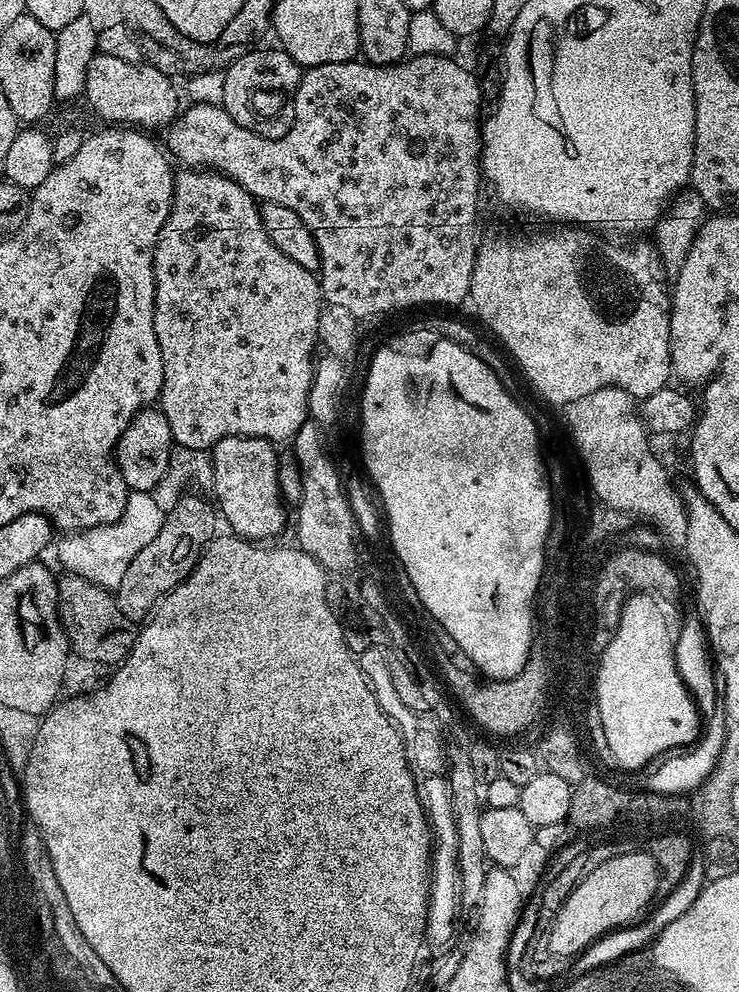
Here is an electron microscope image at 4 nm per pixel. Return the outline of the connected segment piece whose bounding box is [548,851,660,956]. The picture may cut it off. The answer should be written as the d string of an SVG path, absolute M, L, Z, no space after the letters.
M636 851L620 856L609 855L608 859L584 876L584 881L572 891L570 898L566 898L566 906L558 910L558 918L548 936L552 939L548 949L554 954L579 956L600 937L631 925L639 917L636 915L653 903L659 880L660 868L650 853Z

